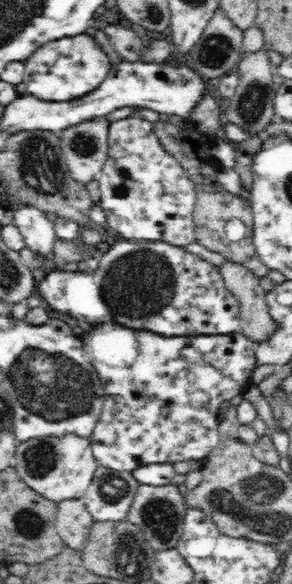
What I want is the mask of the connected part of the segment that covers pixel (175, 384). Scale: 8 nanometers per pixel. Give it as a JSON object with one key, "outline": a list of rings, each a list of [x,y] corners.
{"outline":[[[88,323],[84,331],[80,329],[77,332],[80,333],[78,336],[85,354],[96,368],[104,386],[105,403],[89,438],[91,449],[99,466],[114,471],[132,472],[152,463],[202,462],[219,446],[220,403],[240,395],[248,377],[256,369],[256,342],[241,331],[196,337],[162,337],[148,331],[132,331],[116,323]]]}

